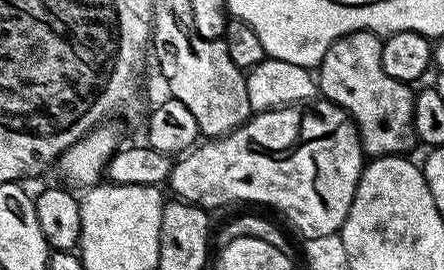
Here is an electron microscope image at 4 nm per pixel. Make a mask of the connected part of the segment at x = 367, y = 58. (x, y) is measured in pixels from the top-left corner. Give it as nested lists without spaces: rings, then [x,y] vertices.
[[[357,30],[337,38],[316,67],[321,97],[350,113],[358,126],[362,153],[371,159],[402,156],[416,146],[414,95],[409,85],[384,72],[383,39],[370,30]]]

